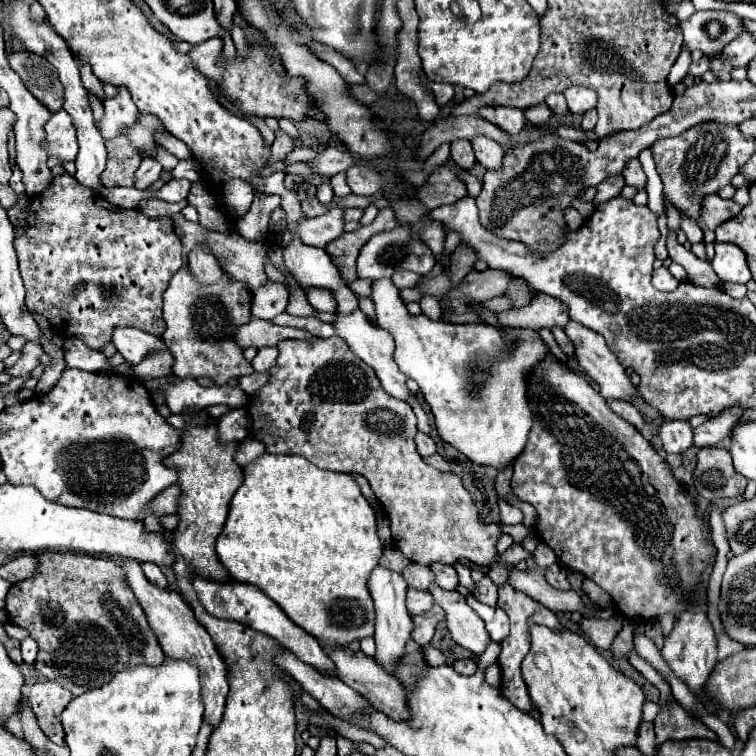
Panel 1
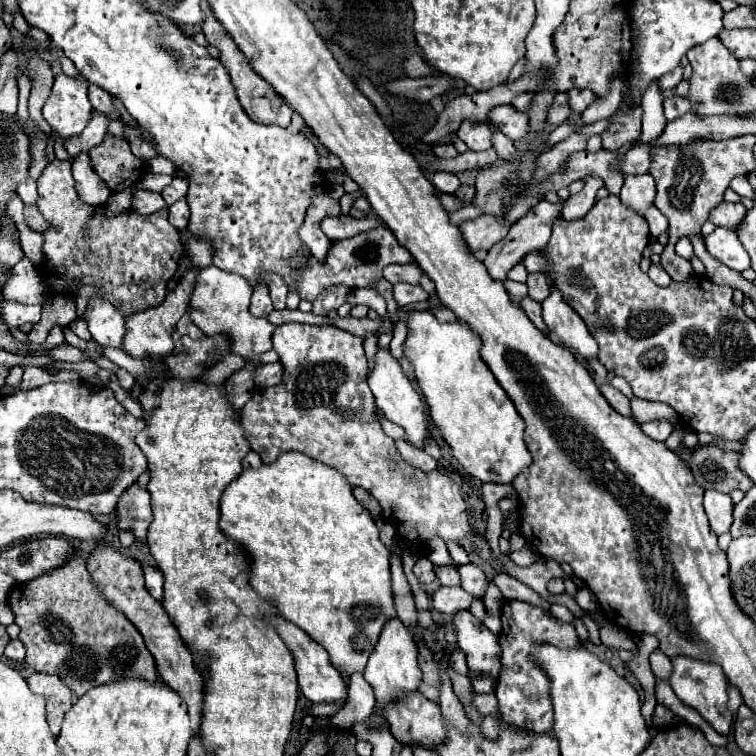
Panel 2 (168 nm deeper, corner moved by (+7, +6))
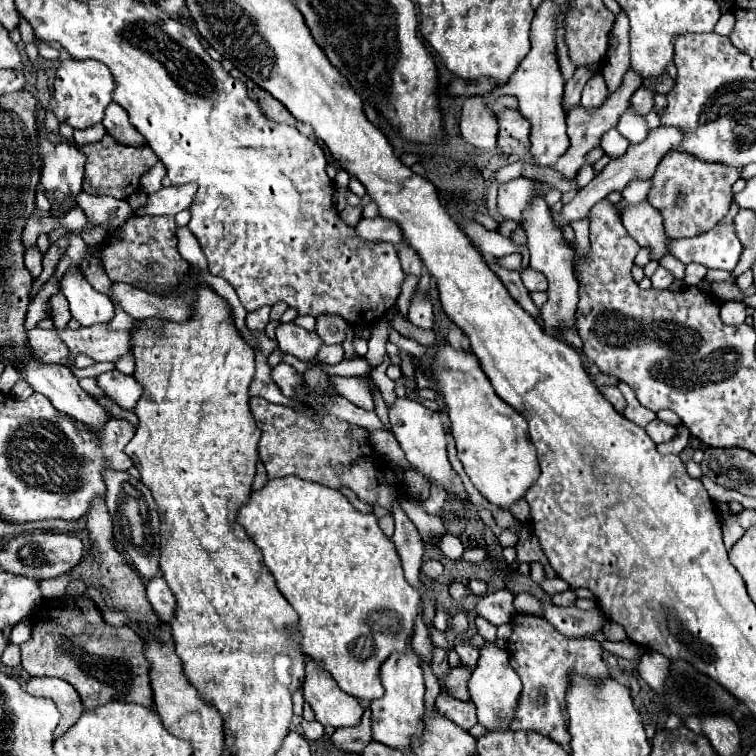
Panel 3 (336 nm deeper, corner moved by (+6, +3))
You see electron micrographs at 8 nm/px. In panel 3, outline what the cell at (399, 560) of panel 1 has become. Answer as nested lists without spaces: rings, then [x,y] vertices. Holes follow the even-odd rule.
[[[451,667],[447,673],[445,673],[445,677],[443,677],[443,681],[441,681],[441,687],[451,695],[451,697],[455,697],[455,699],[459,699],[459,701],[469,701],[469,693],[467,693],[467,677],[469,677],[471,673],[467,671],[467,669],[463,669],[463,667]]]

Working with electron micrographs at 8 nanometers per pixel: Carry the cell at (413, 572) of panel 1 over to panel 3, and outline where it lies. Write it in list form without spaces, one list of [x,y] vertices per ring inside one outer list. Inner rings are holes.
[[[425,561],[423,567],[421,567],[421,571],[423,571],[423,575],[425,575],[427,579],[435,581],[435,579],[441,577],[441,573],[443,573],[443,565],[441,565],[439,561]]]

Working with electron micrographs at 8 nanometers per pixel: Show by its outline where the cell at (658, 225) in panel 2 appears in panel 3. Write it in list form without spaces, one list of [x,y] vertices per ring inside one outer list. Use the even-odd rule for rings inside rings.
[[[717,225],[699,237],[667,239],[669,253],[683,263],[739,263],[743,245],[733,225]]]

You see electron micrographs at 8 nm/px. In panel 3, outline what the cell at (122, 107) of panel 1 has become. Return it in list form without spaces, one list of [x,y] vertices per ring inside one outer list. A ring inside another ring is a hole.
[[[57,143],[55,151],[49,153],[45,157],[45,165],[41,171],[41,187],[45,187],[47,197],[53,201],[67,201],[71,199],[75,203],[77,193],[81,191],[81,183],[83,183],[83,167],[85,167],[87,157],[81,153],[81,149],[73,143]]]

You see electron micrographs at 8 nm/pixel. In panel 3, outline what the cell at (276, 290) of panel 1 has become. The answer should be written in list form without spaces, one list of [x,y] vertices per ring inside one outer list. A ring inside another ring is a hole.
[[[261,307],[261,309],[247,313],[247,317],[245,317],[247,327],[251,331],[265,331],[265,325],[269,323],[269,311],[271,311],[271,307]]]

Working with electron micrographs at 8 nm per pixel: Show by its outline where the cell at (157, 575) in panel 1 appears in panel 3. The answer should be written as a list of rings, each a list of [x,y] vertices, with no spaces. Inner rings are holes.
[[[161,575],[153,577],[147,583],[147,597],[149,597],[149,603],[155,609],[155,613],[167,623],[169,617],[173,615],[173,609],[175,609],[175,597]]]

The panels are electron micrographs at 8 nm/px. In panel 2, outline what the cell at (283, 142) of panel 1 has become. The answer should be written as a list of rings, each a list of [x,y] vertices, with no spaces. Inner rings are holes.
[[[206,8],[206,20],[204,20],[202,30],[204,30],[206,40],[220,50],[220,62],[222,62],[222,64],[226,66],[226,70],[230,72],[230,78],[232,78],[232,82],[234,82],[234,86],[236,86],[238,100],[240,100],[242,108],[246,110],[246,114],[250,114],[250,118],[252,118],[252,120],[258,120],[260,124],[278,124],[278,126],[284,126],[284,128],[286,128],[286,126],[290,124],[292,108],[270,88],[268,82],[264,82],[264,80],[246,64],[248,60],[246,60],[246,58],[242,56],[242,52],[236,48],[234,40],[226,34],[226,30],[216,22],[216,18],[214,18],[214,14],[212,14],[210,8]]]

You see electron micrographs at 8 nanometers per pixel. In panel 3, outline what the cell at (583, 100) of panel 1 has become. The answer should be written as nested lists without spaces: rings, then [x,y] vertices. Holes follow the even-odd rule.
[[[593,75],[585,89],[583,89],[583,97],[581,97],[581,105],[585,109],[597,109],[599,105],[603,105],[603,101],[607,99],[607,87],[601,75]]]

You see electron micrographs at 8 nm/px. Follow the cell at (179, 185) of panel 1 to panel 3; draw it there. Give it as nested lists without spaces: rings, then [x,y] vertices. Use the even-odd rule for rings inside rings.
[[[195,183],[163,187],[155,195],[149,195],[147,205],[139,211],[141,215],[175,215],[189,209],[195,195]]]

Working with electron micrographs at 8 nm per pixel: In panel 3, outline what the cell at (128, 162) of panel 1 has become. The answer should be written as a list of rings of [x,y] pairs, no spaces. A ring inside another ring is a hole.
[[[105,135],[101,141],[81,147],[81,151],[87,155],[83,191],[95,193],[95,195],[111,195],[115,199],[127,199],[131,193],[137,193],[141,189],[139,185],[141,175],[157,163],[157,155],[147,145],[127,147],[115,141],[111,135]]]

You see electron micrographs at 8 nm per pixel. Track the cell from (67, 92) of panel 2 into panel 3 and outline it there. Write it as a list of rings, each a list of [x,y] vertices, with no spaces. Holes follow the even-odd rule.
[[[61,61],[53,83],[53,115],[59,119],[59,123],[65,123],[73,129],[89,129],[101,123],[103,111],[111,103],[111,91],[113,75],[101,61]]]

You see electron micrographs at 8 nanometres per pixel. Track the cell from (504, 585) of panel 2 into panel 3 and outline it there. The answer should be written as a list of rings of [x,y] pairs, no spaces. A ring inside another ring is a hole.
[[[541,601],[541,607],[543,607],[543,619],[547,619],[563,635],[571,635],[571,637],[595,635],[595,631],[605,623],[605,617],[599,609],[587,613],[573,605],[559,607],[549,601]]]

